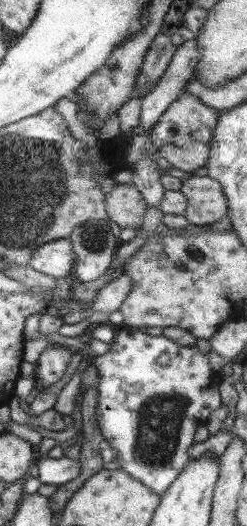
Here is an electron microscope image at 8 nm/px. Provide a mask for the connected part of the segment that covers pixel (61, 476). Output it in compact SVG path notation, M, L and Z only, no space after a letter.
M66 456L57 459L42 457L36 462L36 465L39 469L37 478L42 484L65 484L81 474L80 461L69 459Z

